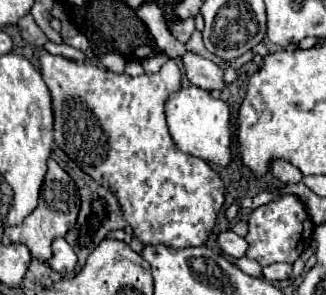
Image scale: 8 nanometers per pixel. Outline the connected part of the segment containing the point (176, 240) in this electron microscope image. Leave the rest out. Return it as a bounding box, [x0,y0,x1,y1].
[38,53,224,249]

